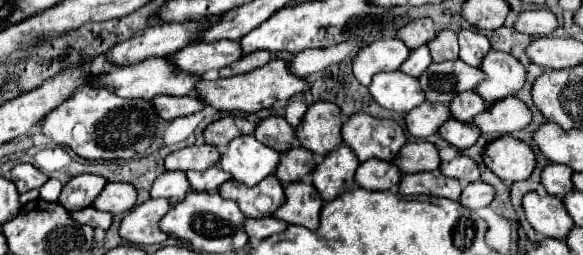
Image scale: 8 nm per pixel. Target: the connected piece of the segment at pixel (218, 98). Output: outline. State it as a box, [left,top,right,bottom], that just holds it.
[196,58,308,112]

